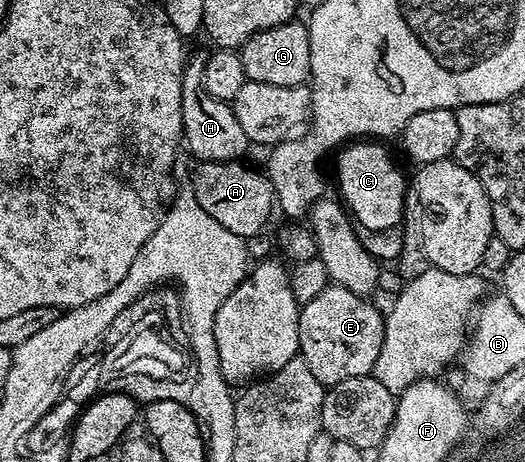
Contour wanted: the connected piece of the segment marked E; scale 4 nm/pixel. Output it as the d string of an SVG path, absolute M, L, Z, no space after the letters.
M329 285L314 297L314 301L303 304L300 308L298 321L298 341L300 342L299 358L310 365L310 373L318 377L318 381L325 388L333 387L338 381L346 381L346 377L362 377L372 374L374 365L378 361L378 353L382 349L384 340L385 316L374 304L363 295L350 293L350 289Z

